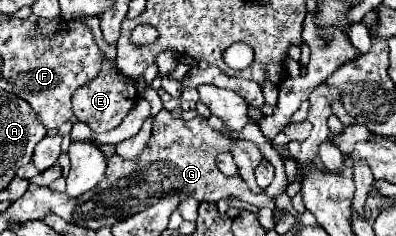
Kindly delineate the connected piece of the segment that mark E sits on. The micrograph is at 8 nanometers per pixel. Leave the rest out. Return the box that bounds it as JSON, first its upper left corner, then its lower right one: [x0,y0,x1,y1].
[71,58,139,132]

